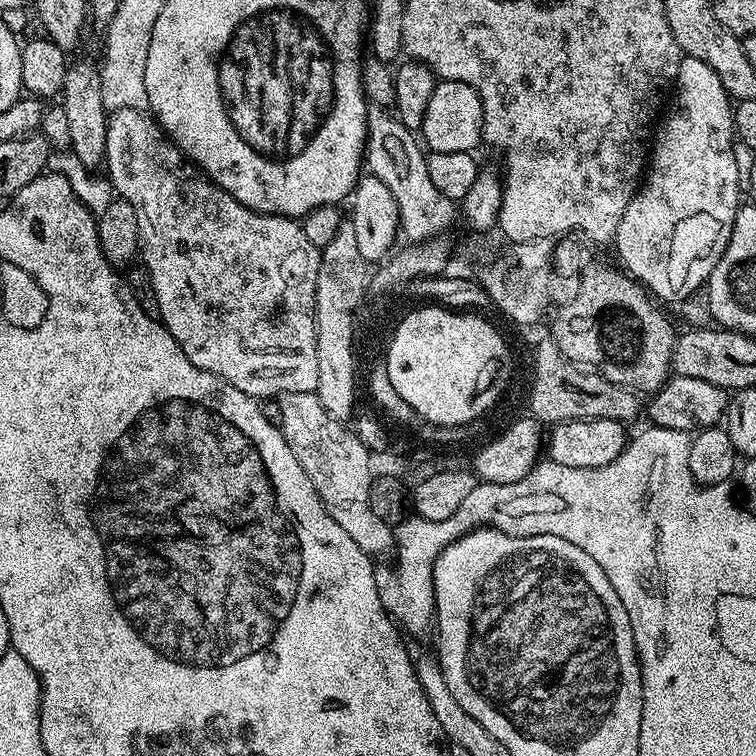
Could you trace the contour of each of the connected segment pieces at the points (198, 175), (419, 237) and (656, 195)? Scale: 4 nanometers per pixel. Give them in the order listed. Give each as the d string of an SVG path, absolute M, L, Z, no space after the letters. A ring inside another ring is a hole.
M118 108L108 117L106 130L107 179L110 181L115 195L134 206L134 214L138 214L138 234L140 235L140 251L145 267L152 264L150 278L156 276L153 286L157 295L159 321L168 320L164 329L169 334L176 332L180 336L178 346L184 344L182 354L186 358L192 356L190 362L202 371L222 378L230 386L242 390L242 394L253 398L279 398L284 392L315 392L318 386L318 338L316 337L316 315L314 314L314 290L316 289L316 271L320 265L320 249L306 238L301 221L290 216L271 216L265 212L255 212L242 202L238 202L229 192L213 184L195 164L164 135L164 129L156 123L147 111L139 108Z
M371 104L367 108L367 130L365 132L365 159L364 164L369 175L378 178L386 185L394 200L398 202L400 229L411 243L423 243L435 239L440 232L446 229L454 218L455 201L446 198L443 191L436 187L430 178L427 157L422 154L421 145L415 142L413 131L399 120L399 117L388 111L383 105Z
M684 56L674 81L675 92L672 109L663 113L664 121L662 116L655 129L642 183L636 189L630 206L626 206L622 222L618 222L614 249L625 264L623 267L627 275L643 285L657 301L683 302L689 296L697 295L707 285L708 275L714 266L718 266L726 250L726 242L730 242L736 211L742 203L742 168L736 165L736 152L732 149L734 108L718 74L714 74L706 62L698 62L698 58L693 56Z

